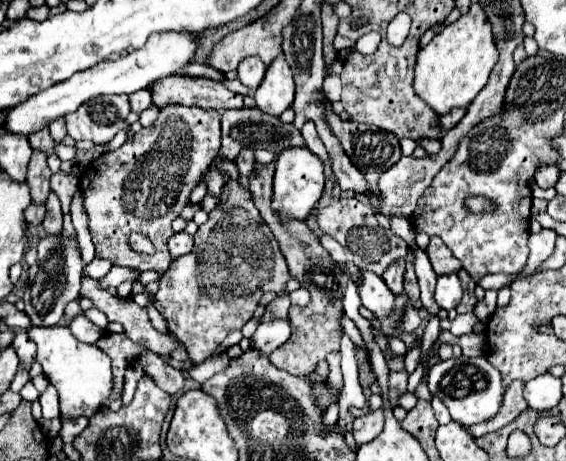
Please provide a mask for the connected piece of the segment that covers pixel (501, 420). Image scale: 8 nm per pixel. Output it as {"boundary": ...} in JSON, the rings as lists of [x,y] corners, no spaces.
{"boundary":[[[513,381],[507,391],[505,391],[505,397],[503,397],[503,405],[501,405],[501,411],[497,413],[495,419],[489,419],[487,423],[477,423],[477,425],[461,425],[463,429],[469,429],[469,433],[473,433],[475,437],[481,437],[485,433],[491,433],[491,431],[499,431],[501,427],[505,427],[507,423],[511,423],[521,411],[527,409],[527,401],[523,397],[523,381]]]}

